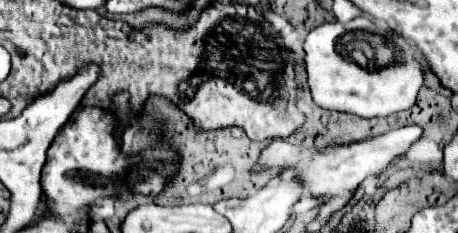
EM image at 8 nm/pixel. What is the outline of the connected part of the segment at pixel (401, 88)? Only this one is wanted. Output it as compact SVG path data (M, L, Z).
M358 17L350 23L322 23L312 29L304 41L304 65L308 73L308 85L312 101L328 111L352 113L358 117L388 117L392 113L410 109L422 87L422 71L418 61L394 61L386 67L360 67L352 59L352 53L344 45L344 37L352 31L374 31L374 25L366 17Z

